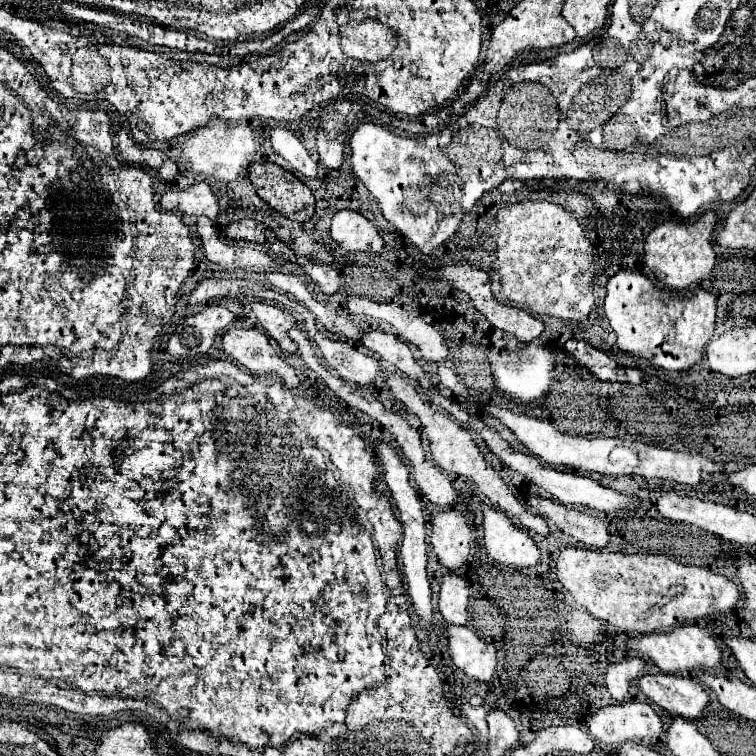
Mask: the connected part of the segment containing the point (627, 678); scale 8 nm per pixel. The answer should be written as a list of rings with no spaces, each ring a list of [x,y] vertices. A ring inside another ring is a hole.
[[[638,657],[625,658],[622,662],[608,665],[604,684],[612,699],[624,702],[630,697],[629,690],[642,666],[644,662]]]

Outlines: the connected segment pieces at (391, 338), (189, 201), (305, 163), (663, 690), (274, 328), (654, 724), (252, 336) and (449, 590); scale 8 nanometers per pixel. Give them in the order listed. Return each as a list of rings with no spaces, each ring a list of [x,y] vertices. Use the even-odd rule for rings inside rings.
[[[375,330],[365,334],[359,343],[371,349],[371,352],[378,354],[380,358],[392,362],[392,366],[396,366],[402,374],[410,376],[412,380],[420,378],[420,386],[426,386],[428,378],[422,376],[420,372],[420,364],[416,364],[410,356],[412,350],[409,345],[393,334],[385,333],[381,330]]]
[[[198,182],[180,192],[164,194],[160,206],[164,210],[178,210],[184,214],[202,214],[212,220],[216,220],[218,216],[218,198],[206,182]]]
[[[272,128],[270,142],[278,156],[282,156],[296,174],[306,178],[316,178],[316,162],[310,158],[304,144],[286,128]]]
[[[646,674],[638,678],[636,686],[670,716],[694,720],[708,704],[706,690],[688,676]]]
[[[254,302],[252,310],[254,310],[260,326],[280,344],[280,348],[286,350],[286,352],[290,352],[290,354],[294,354],[296,352],[296,344],[288,336],[288,330],[296,324],[294,316],[282,312],[276,306],[262,304],[262,302]]]
[[[646,702],[606,706],[594,716],[596,720],[588,720],[588,732],[596,740],[652,740],[660,738],[664,732],[662,718]]]
[[[234,328],[224,334],[222,346],[228,356],[232,356],[238,364],[248,368],[250,372],[270,374],[274,372],[270,366],[274,366],[274,358],[278,354],[276,342],[268,338],[266,334],[258,330],[242,330]]]
[[[448,572],[440,584],[438,610],[448,624],[464,626],[468,622],[468,584],[462,576]]]

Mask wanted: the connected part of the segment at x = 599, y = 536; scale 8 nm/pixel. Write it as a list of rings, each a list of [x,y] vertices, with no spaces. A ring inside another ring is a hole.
[[[533,496],[527,502],[536,509],[548,522],[550,528],[558,528],[561,532],[583,542],[588,547],[603,548],[610,541],[610,532],[598,518],[578,512],[576,508],[563,505],[557,500]]]

